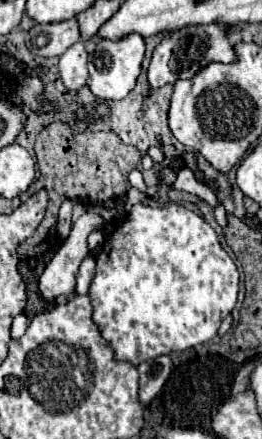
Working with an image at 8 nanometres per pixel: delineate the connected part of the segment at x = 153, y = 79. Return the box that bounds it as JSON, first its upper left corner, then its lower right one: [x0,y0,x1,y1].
[147,25,235,89]

